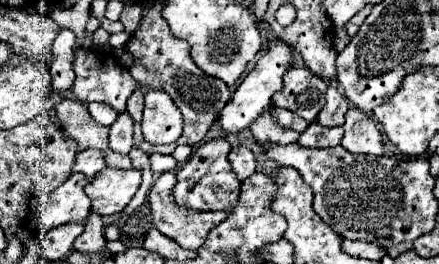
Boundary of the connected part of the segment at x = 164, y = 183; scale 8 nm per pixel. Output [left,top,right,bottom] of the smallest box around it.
[149,172,231,248]

